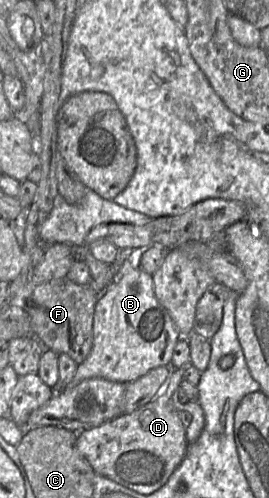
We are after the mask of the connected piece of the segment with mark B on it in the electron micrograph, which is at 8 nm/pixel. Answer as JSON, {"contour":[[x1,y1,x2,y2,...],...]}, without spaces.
{"contour":[[140,267,120,273,116,280,98,297,93,316,93,343,88,357,77,365,73,379,67,386,74,387,90,378,130,383,160,366,171,366,174,347,182,339,168,312,155,297,152,276]]}

